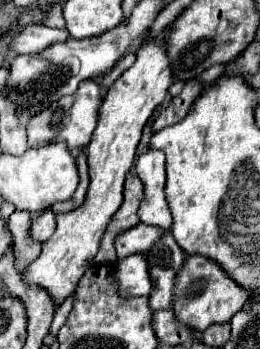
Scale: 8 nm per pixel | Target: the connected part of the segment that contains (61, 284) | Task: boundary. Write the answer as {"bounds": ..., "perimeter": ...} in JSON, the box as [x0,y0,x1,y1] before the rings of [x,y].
{"bounds":[22,41,174,307],"perimeter":[[[148,41],[136,51],[136,63],[120,75],[120,79],[108,89],[106,97],[102,99],[102,105],[98,109],[98,125],[92,133],[92,141],[86,147],[90,167],[90,187],[86,201],[70,213],[56,215],[56,231],[42,245],[40,255],[22,275],[24,285],[44,289],[56,307],[60,307],[66,297],[74,293],[78,281],[86,271],[86,263],[94,259],[100,247],[100,237],[106,225],[122,205],[124,177],[134,163],[142,127],[146,125],[152,111],[164,101],[172,81],[174,79],[168,67],[166,47],[160,41]]]}

